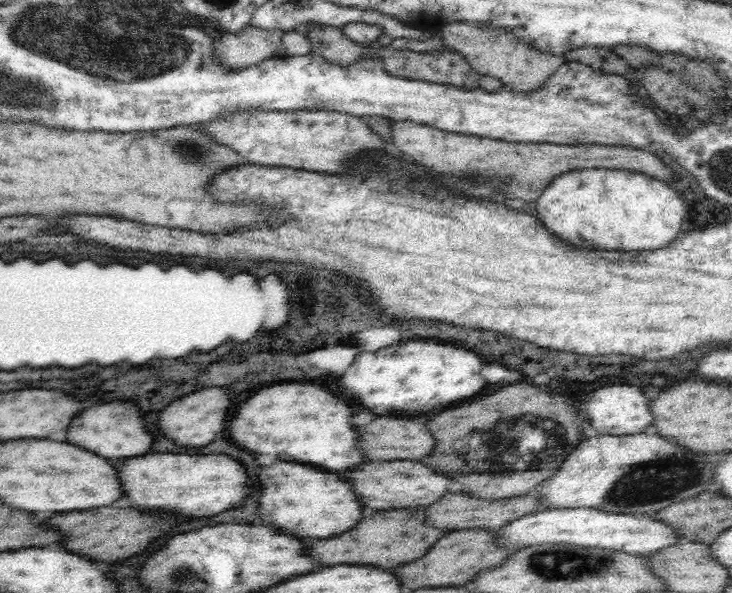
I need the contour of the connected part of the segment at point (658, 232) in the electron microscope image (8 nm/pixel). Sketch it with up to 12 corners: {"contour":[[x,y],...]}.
{"contour":[[574,170],[537,218],[586,250],[670,246],[686,206],[663,181]]}

